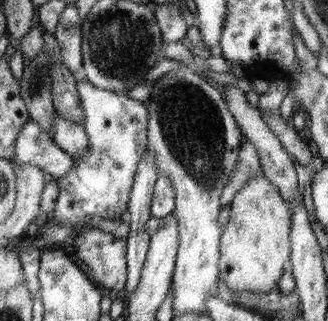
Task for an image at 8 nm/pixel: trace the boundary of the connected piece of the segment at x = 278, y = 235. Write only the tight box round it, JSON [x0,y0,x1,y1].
[221,171,292,293]

